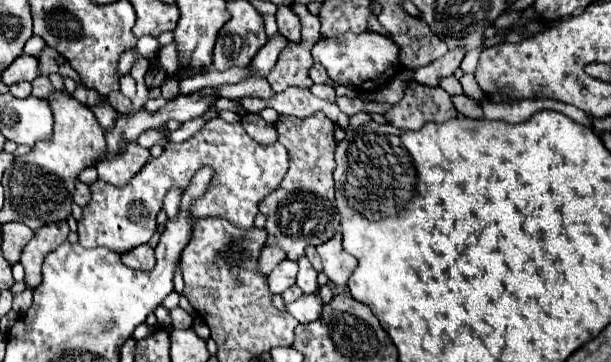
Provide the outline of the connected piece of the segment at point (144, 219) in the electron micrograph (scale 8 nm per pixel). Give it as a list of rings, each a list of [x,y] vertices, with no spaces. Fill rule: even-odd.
[[[212,118],[200,132],[182,144],[166,144],[162,156],[150,158],[142,170],[122,188],[116,188],[108,182],[96,180],[90,184],[92,198],[82,208],[82,220],[78,222],[78,242],[84,248],[106,246],[118,254],[128,252],[134,246],[146,244],[156,232],[156,216],[164,206],[166,192],[170,188],[186,192],[192,184],[194,174],[210,166],[214,176],[208,184],[208,190],[192,200],[190,214],[194,220],[200,218],[224,218],[240,230],[254,228],[254,218],[258,214],[258,204],[268,196],[286,174],[288,154],[282,144],[260,144],[250,138],[240,122],[228,124],[222,118]]]

